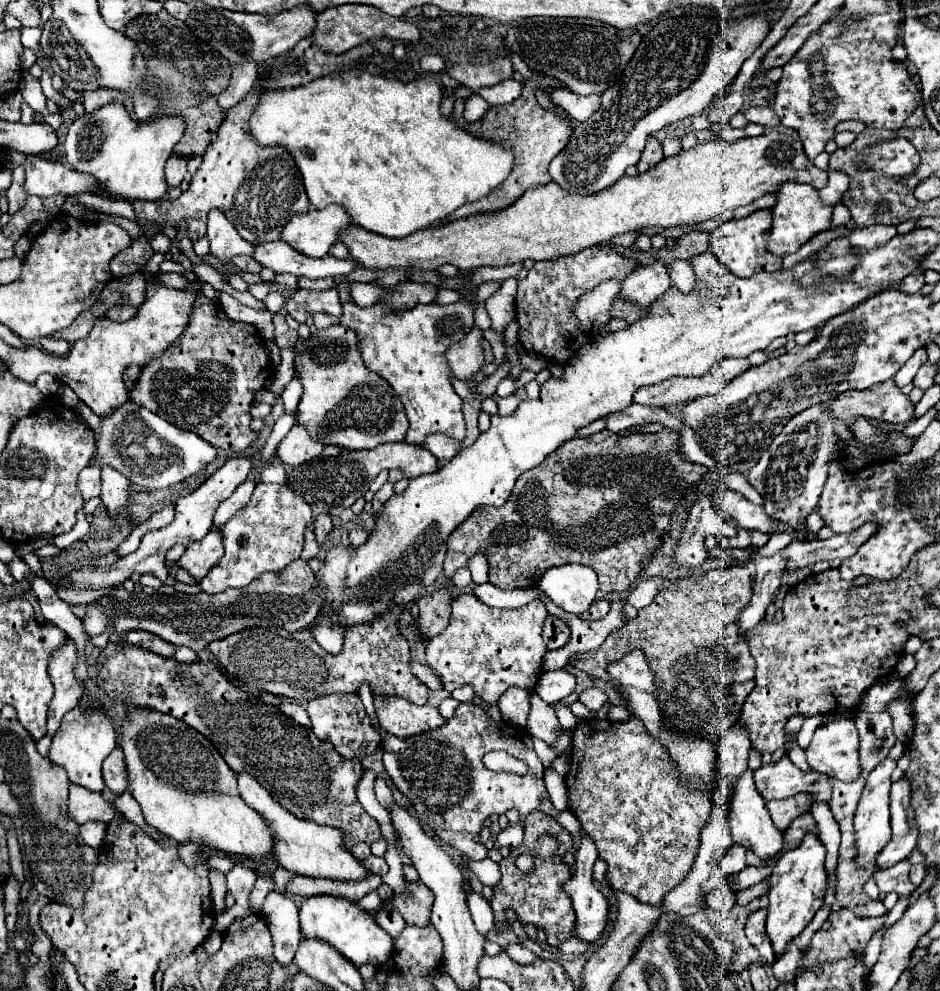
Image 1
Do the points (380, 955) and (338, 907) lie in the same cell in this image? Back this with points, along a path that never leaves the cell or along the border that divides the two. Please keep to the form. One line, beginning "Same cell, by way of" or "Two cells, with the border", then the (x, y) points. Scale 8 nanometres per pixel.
Same cell, by way of (354, 928)

